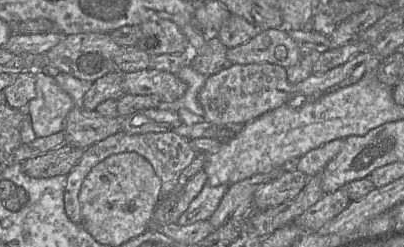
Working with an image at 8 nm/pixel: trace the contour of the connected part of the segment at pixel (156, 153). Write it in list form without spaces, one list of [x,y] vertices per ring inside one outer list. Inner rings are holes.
[[[174,130],[145,134],[126,134],[119,131],[91,145],[83,151],[78,164],[67,174],[67,183],[64,191],[64,209],[72,222],[81,224],[79,192],[87,174],[96,164],[105,158],[124,152],[135,152],[144,157],[152,165],[161,181],[160,198],[166,196],[174,189],[181,172],[193,161],[197,154],[190,147],[189,140],[175,133]]]

